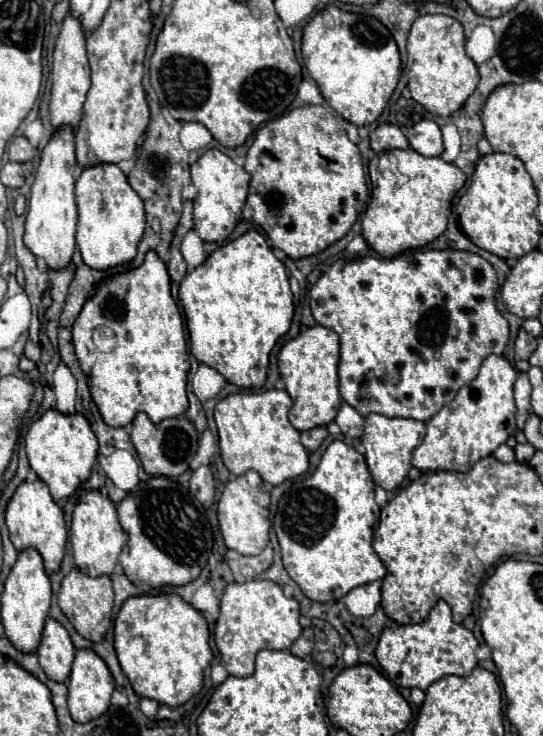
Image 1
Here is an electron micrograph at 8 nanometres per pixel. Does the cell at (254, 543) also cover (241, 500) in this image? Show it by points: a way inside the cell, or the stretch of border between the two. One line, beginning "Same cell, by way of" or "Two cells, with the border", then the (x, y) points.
Same cell, by way of (243, 522)

